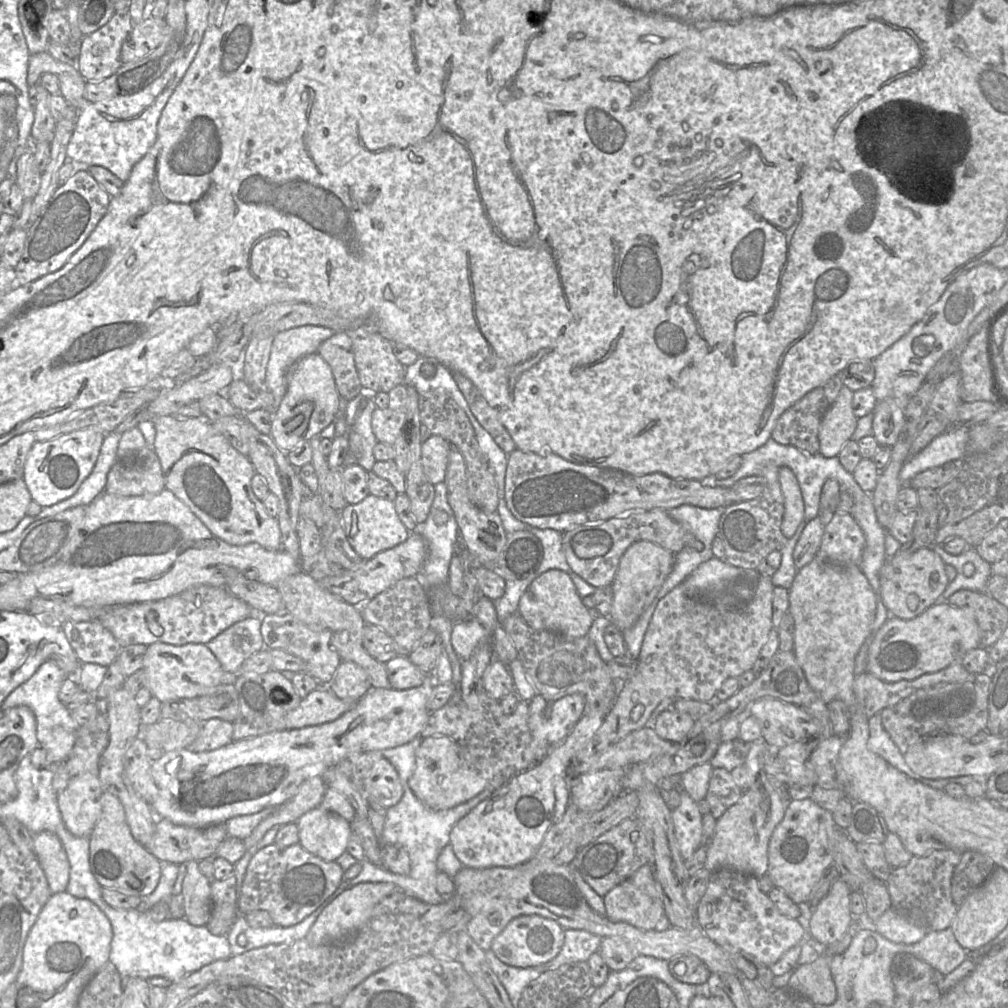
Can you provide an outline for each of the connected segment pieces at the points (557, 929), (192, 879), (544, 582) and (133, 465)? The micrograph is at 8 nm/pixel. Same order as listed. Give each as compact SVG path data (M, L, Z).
M539 915L512 919L494 938L491 950L503 963L519 968L537 967L552 960L561 950L565 930L554 920Z
M187 861L185 866L186 874L180 892L185 919L195 926L204 926L211 914L211 880L200 872L198 861Z
M547 570L537 576L519 600L517 612L535 629L553 631L579 638L588 634L598 612L588 609L578 594L571 577L564 571Z
M151 447L132 461L118 460L109 470L105 492L119 496L150 496L165 488L158 456Z

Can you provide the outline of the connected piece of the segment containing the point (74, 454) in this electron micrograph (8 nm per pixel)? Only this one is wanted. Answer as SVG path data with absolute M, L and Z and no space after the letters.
M85 428L36 442L27 455L23 474L32 500L44 507L73 496L92 472L105 435L101 429Z

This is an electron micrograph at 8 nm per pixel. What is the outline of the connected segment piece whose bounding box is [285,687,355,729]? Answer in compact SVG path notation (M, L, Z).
M318 687L302 698L297 708L287 713L287 729L303 728L332 722L346 713L355 702L344 701L330 690Z

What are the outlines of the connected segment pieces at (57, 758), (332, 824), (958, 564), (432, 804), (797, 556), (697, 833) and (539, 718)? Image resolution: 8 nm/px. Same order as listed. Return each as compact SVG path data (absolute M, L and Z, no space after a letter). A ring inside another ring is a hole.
M47 659L29 680L6 697L1 706L2 712L18 706L27 706L33 711L37 724L38 746L47 750L48 760L52 765L60 763L69 755L81 727L73 719L68 706L59 698L59 691L66 677L57 664Z
M319 806L303 814L296 824L298 843L311 854L335 861L346 851L351 823L338 814Z
M932 545L928 548L933 549L944 561L945 564L952 565L957 575L951 581L940 599L947 600L953 593L959 590L969 590L973 592L984 592L988 578L991 576L991 564L984 560L972 547L967 548L959 555L952 555L946 552L942 545ZM966 563L972 563L975 571L971 576L962 573Z
M434 735L423 738L416 750L416 767L408 786L426 807L440 811L458 806L483 792L489 781L470 768L458 745L449 737Z
M820 517L807 522L793 552L794 563L798 570L811 563L817 556L824 526L824 522Z
M681 787L681 803L671 812L674 835L684 860L690 858L700 846L702 813L698 804Z
M539 693L529 702L528 726L532 740L522 758L523 771L541 762L555 747L563 742L575 724L586 712L584 696L578 693L566 695L555 701L548 701Z

